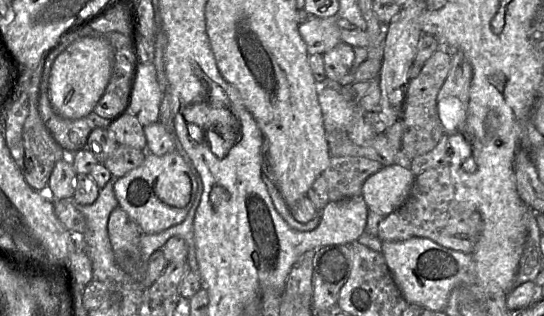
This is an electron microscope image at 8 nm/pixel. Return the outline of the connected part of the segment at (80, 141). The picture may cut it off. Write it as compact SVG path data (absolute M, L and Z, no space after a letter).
M64 40L50 50L45 57L43 73L41 77L38 109L41 118L56 142L67 154L73 154L86 147L87 139L95 128L108 129L112 120L97 115L94 111L79 119L68 119L57 114L50 101L49 79L52 65L56 58L70 44Z

